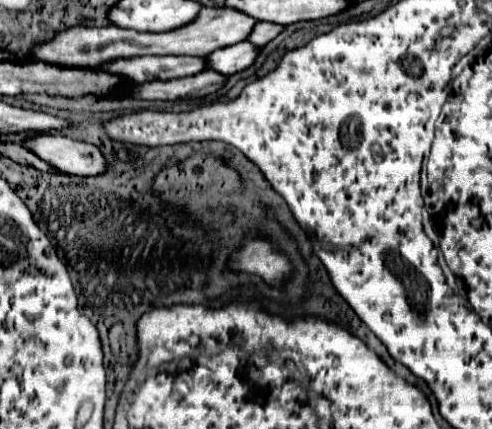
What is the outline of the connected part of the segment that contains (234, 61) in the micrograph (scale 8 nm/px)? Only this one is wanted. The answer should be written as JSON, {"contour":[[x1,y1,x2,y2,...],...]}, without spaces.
{"contour":[[239,42,235,46,227,46,227,48,211,54,209,68,217,70,221,74,235,74,235,72,247,70,259,54,261,54,261,48,255,46,253,42]]}

